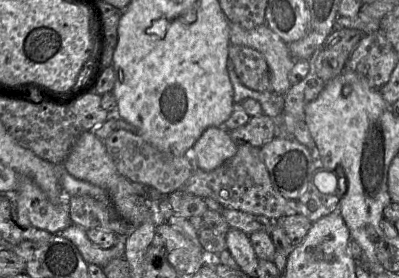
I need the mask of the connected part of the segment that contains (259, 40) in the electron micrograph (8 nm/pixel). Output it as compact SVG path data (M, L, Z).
M229 23L230 44L256 49L265 58L270 75L272 91L284 95L290 88L289 74L294 65L288 44L273 32L266 23L245 29L235 23Z

